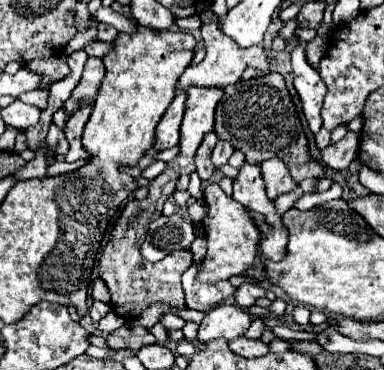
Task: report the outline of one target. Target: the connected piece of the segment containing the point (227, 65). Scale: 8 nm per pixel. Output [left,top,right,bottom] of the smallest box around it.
[177,19,269,91]

